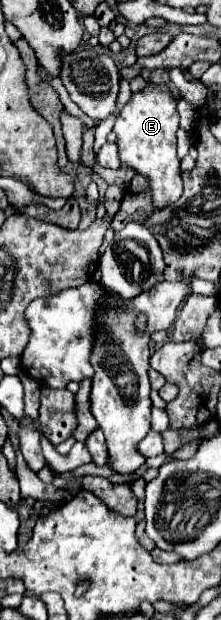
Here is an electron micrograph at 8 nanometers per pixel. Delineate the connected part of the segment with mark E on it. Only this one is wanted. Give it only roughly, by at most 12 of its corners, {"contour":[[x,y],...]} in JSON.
{"contour":[[165,85],[133,93],[115,121],[119,159],[153,207],[183,193],[179,115]]}

